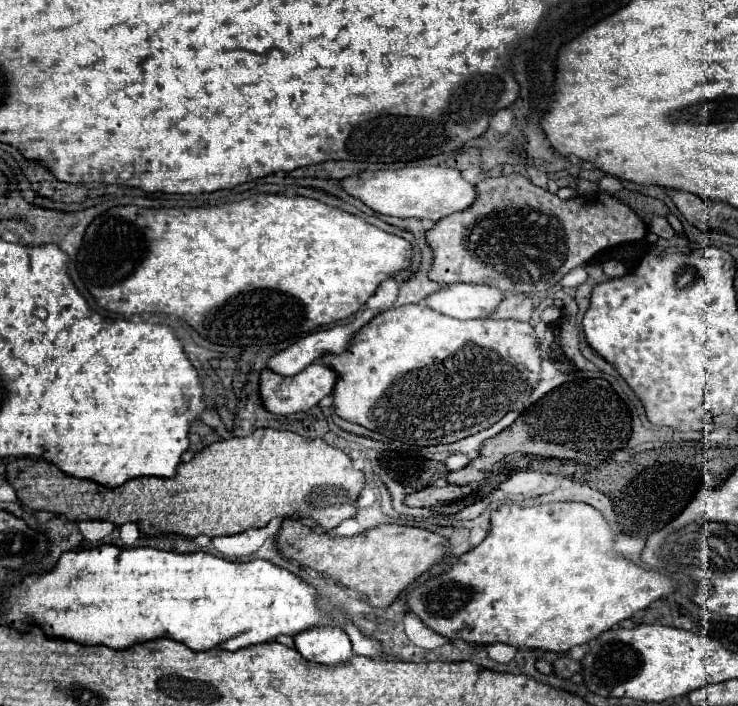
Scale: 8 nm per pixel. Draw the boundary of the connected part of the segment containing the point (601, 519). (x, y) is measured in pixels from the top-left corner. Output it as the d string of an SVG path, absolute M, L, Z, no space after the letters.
M576 501L546 503L546 505L532 505L532 507L500 505L498 509L492 511L492 529L490 529L488 537L478 547L464 553L450 571L442 573L436 579L430 579L422 587L416 587L408 595L408 609L414 611L430 629L434 629L440 635L446 635L448 639L464 639L464 641L474 641L474 643L482 643L482 645L506 643L506 645L512 645L512 647L530 647L530 649L544 649L544 651L556 651L556 653L570 651L574 645L588 643L590 639L598 637L600 633L610 631L620 621L634 617L638 611L648 609L654 601L658 601L658 599L676 591L678 583L672 577L666 577L666 575L660 575L656 571L648 571L640 565L634 565L630 559L622 557L622 553L618 553L614 549L614 543L616 543L616 535L614 535L612 527L608 525L606 517L592 505L576 503Z

